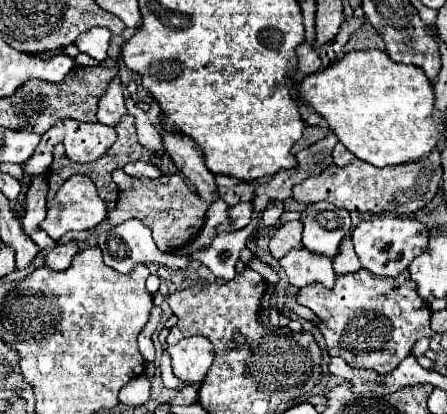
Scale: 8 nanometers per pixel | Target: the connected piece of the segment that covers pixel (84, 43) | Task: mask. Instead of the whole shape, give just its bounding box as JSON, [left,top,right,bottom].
[75,27,111,61]

